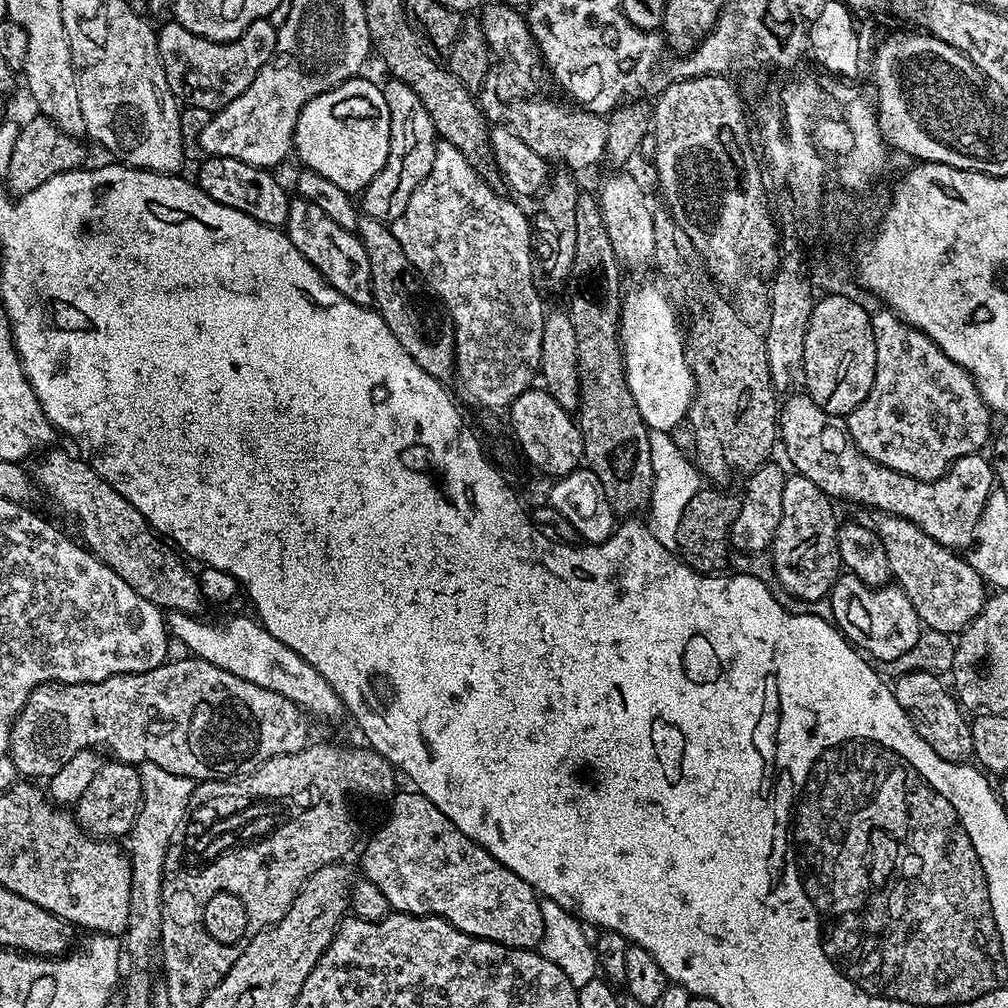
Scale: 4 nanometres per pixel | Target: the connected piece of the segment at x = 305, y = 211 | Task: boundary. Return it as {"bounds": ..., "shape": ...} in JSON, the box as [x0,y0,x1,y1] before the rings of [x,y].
{"bounds":[286,199,373,306],"shape":[[[289,199],[286,235],[299,252],[322,273],[326,283],[334,286],[334,290],[356,304],[368,306],[373,303],[370,262],[367,261],[367,252],[360,237],[349,229],[338,226],[334,218],[322,211],[322,206],[318,206],[313,200]]]}

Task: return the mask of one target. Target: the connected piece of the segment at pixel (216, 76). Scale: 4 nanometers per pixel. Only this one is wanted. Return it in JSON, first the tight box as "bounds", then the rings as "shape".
{"bounds":[156,18,278,114],"shape":[[[268,18],[256,20],[236,40],[207,40],[186,30],[179,22],[159,29],[156,48],[160,52],[166,82],[170,82],[170,90],[177,101],[205,108],[208,114],[215,114],[234,102],[234,98],[241,96],[250,82],[254,82],[264,63],[276,51],[278,28],[272,22]]]}

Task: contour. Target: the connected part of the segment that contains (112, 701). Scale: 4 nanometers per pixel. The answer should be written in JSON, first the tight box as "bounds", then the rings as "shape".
{"bounds":[8,673,148,780],"shape":[[[140,673],[112,675],[100,683],[76,683],[62,685],[56,681],[40,684],[33,690],[24,703],[23,709],[13,720],[8,736],[8,755],[14,762],[19,775],[34,780],[50,780],[61,769],[62,765],[74,758],[83,749],[101,750],[108,748],[115,761],[131,764],[142,764],[142,733],[132,728],[146,710],[148,704],[139,692]]]}

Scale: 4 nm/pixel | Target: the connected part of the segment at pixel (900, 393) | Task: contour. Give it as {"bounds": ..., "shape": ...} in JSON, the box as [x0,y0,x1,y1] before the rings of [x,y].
{"bounds":[846,310,990,480],"shape":[[[891,310],[879,311],[871,313],[874,342],[878,350],[874,386],[870,386],[870,394],[866,394],[861,404],[846,417],[848,433],[866,458],[874,458],[874,462],[915,480],[937,480],[952,467],[955,460],[979,453],[984,442],[989,441],[990,409],[980,397],[972,375],[946,358],[946,354],[926,333],[905,324]]]}

